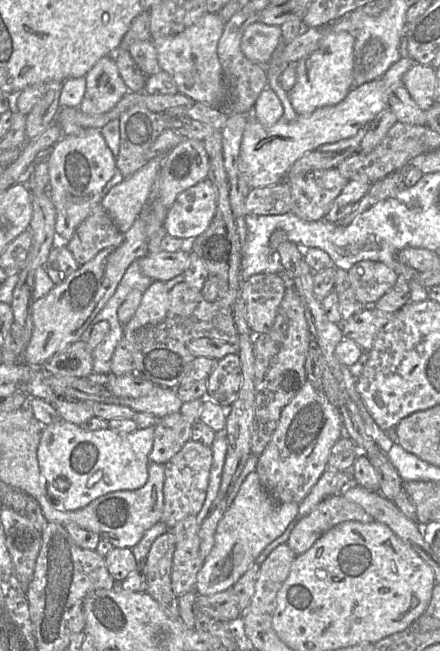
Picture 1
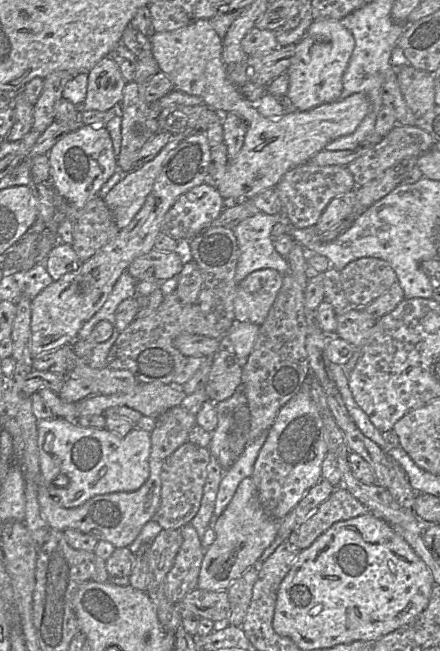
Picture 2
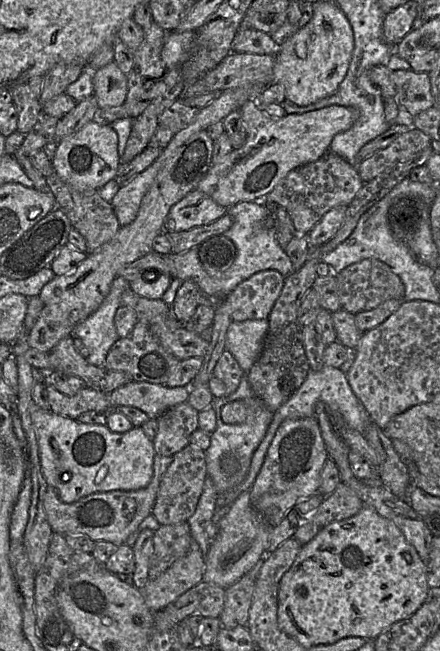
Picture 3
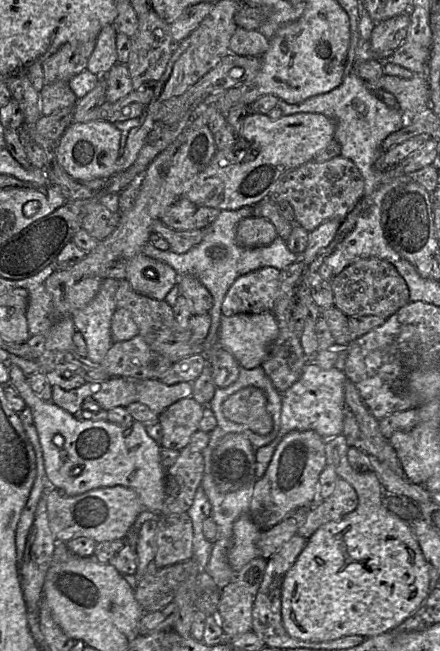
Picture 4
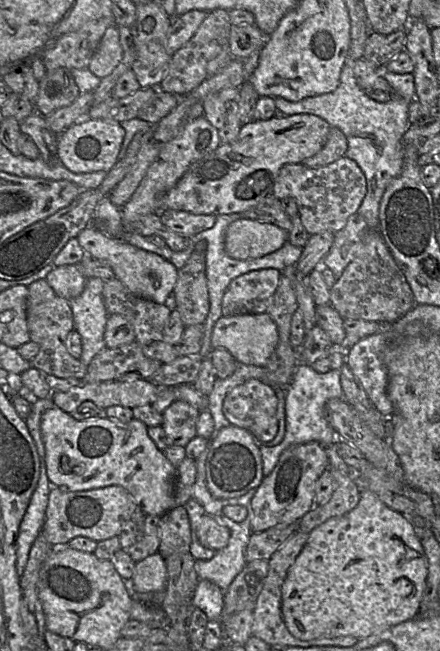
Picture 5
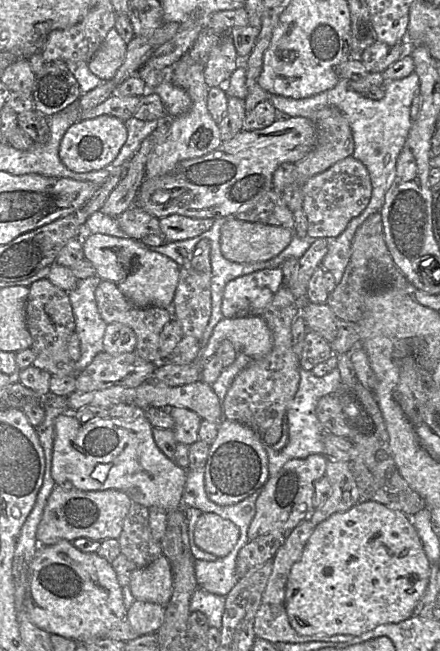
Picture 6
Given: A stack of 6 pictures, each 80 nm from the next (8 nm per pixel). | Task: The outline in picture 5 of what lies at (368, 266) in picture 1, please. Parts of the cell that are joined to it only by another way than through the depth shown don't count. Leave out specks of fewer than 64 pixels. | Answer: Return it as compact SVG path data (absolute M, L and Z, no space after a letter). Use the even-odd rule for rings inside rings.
M378 229L362 235L358 255L330 288L329 304L343 319L379 323L393 323L415 305L411 288Z

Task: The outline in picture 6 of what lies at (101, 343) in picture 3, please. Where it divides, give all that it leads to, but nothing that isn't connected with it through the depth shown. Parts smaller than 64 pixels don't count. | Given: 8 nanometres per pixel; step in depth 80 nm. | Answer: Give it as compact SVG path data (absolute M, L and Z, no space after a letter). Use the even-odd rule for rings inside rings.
M98 276L85 278L79 280L77 287L68 292L74 314L75 332L80 341L80 358L75 364L77 374L82 372L97 354L104 352L103 338L108 324L102 319L95 298L95 290L101 281Z

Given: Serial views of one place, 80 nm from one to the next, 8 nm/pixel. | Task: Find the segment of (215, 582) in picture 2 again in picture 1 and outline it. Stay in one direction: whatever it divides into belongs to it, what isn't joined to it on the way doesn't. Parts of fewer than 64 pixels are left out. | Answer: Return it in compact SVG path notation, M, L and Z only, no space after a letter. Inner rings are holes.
M257 472L247 475L217 525L214 545L197 575L197 594L208 596L232 588L261 552L297 519L298 505L276 502L262 486Z

